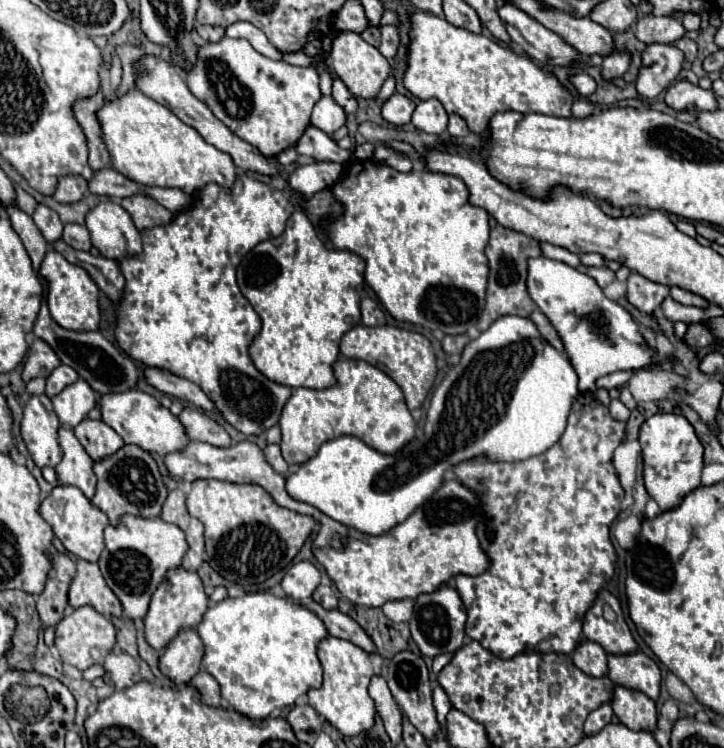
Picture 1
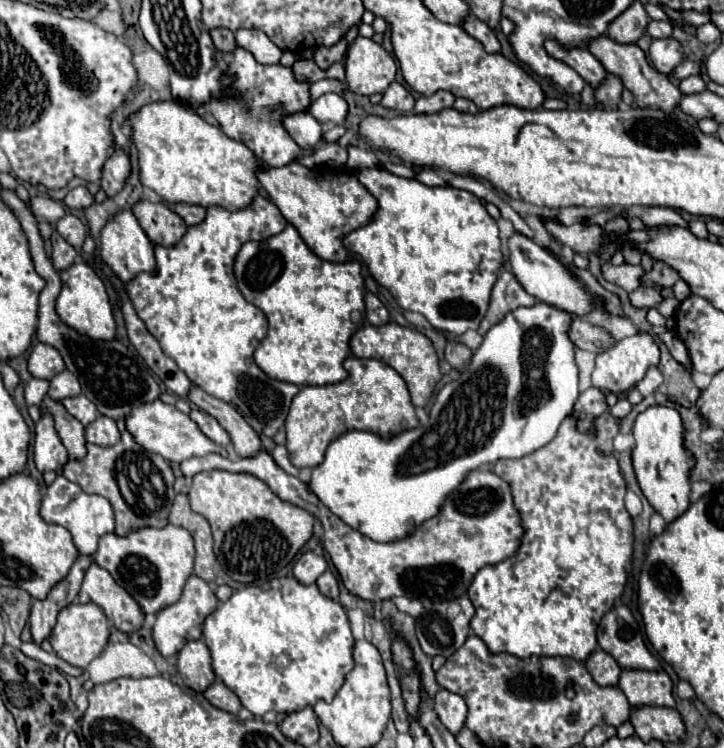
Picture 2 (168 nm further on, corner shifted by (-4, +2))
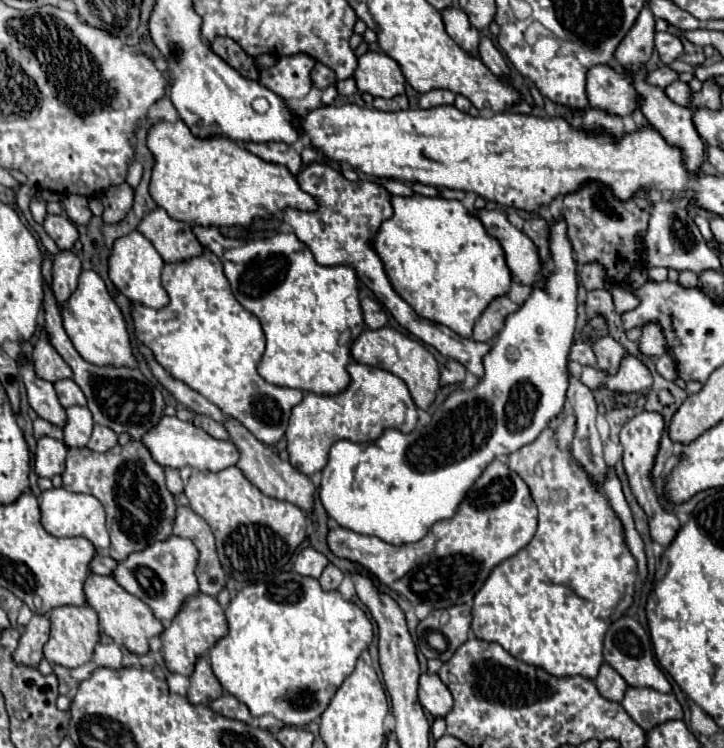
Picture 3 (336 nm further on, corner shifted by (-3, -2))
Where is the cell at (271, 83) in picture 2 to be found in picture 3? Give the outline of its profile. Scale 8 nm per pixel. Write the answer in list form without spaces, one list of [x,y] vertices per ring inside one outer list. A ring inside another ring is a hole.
[[[266,142],[266,144],[250,144],[250,152],[260,156],[266,162],[274,162],[274,164],[282,164],[286,166],[292,174],[298,174],[302,168],[300,162],[300,154],[284,144],[284,142]]]

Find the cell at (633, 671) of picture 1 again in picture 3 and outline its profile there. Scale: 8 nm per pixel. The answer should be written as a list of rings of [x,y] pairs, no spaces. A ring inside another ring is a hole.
[[[628,688],[622,706],[630,718],[646,732],[668,720],[682,718],[682,706],[674,694],[662,694],[650,688]]]

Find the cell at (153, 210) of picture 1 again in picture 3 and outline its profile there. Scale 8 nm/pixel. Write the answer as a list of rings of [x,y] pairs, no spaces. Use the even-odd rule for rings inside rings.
[[[162,208],[152,210],[140,222],[138,232],[142,232],[154,244],[164,262],[182,262],[204,252],[202,244],[194,236],[192,226],[172,220]]]

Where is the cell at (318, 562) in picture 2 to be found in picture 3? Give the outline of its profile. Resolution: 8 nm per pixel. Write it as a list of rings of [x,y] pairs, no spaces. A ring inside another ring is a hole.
[[[308,546],[308,548],[304,548],[304,550],[298,554],[294,568],[296,568],[296,572],[302,574],[302,576],[318,578],[318,576],[322,574],[322,570],[326,568],[326,564],[328,564],[328,558],[326,558],[322,552],[318,552],[318,550],[314,550],[312,546]]]

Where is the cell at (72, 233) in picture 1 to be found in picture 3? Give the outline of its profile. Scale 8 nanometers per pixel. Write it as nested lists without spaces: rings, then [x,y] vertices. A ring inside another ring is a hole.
[[[46,214],[42,228],[56,242],[56,246],[60,250],[72,250],[74,242],[78,240],[78,230],[76,230],[76,226],[66,216]]]

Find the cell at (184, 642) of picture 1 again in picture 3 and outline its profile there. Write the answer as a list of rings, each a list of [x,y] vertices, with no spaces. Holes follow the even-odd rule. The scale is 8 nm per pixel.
[[[200,658],[192,676],[190,676],[190,690],[188,690],[188,700],[192,704],[208,704],[212,700],[216,700],[218,696],[222,696],[222,686],[218,682],[218,678],[214,676],[210,664],[206,658]]]

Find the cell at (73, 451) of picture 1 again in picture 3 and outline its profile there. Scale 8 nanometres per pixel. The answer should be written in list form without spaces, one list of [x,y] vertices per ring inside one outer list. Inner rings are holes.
[[[18,354],[18,370],[20,370],[20,376],[24,380],[24,386],[26,386],[26,392],[28,392],[28,404],[36,410],[36,414],[56,426],[64,426],[66,422],[66,412],[64,408],[58,404],[58,396],[56,396],[56,390],[54,390],[54,384],[48,382],[48,380],[42,380],[34,374],[34,366],[32,362],[24,356],[24,354]]]

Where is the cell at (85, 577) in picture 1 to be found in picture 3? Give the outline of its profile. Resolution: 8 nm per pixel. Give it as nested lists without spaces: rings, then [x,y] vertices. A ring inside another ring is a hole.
[[[90,574],[86,584],[84,584],[84,592],[88,596],[88,604],[98,614],[98,622],[100,622],[102,632],[108,634],[118,646],[128,648],[128,652],[138,654],[138,656],[146,654],[150,650],[150,640],[164,632],[162,622],[154,618],[152,610],[140,598],[126,592],[112,576]]]

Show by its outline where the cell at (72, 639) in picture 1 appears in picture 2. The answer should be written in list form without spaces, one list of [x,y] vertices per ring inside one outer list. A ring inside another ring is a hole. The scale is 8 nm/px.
[[[89,602],[89,604],[71,604],[67,608],[63,608],[57,616],[57,624],[49,636],[49,642],[53,646],[53,650],[57,652],[59,658],[63,658],[65,662],[69,662],[71,666],[77,668],[87,668],[87,664],[99,656],[99,652],[103,652],[103,648],[109,642],[109,622],[107,616],[103,614],[103,610]]]

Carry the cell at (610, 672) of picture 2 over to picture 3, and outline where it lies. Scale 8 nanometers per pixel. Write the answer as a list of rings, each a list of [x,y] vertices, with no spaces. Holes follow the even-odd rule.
[[[602,664],[594,684],[596,684],[598,692],[606,700],[612,700],[612,702],[622,702],[622,696],[626,694],[626,688],[628,688],[626,680],[614,668],[610,668],[608,664]]]

